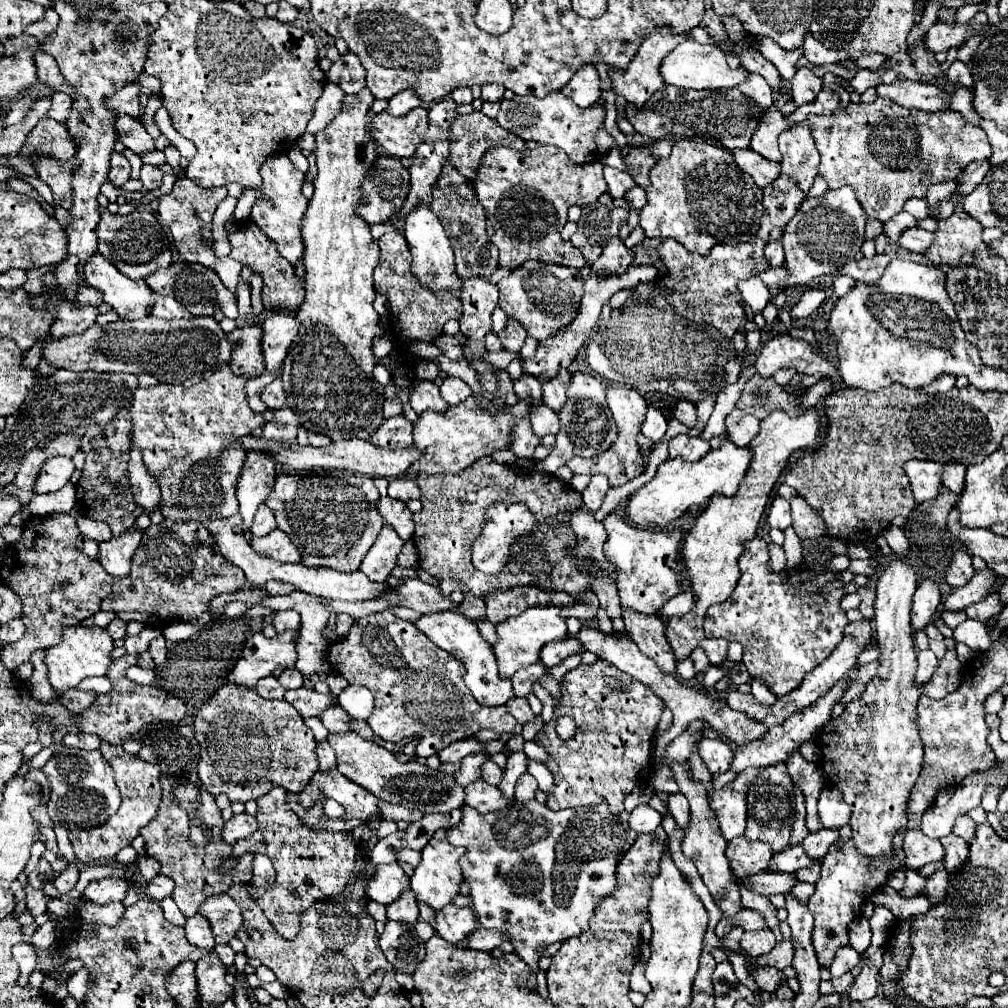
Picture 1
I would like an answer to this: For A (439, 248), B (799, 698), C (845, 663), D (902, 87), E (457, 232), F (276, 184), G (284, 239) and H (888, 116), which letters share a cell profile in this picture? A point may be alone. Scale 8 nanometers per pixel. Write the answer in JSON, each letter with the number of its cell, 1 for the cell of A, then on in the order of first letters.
{"A":1,"B":2,"C":2,"D":3,"E":4,"F":5,"G":5,"H":6}

